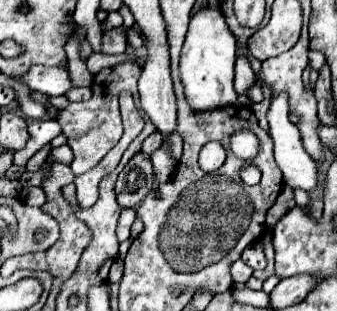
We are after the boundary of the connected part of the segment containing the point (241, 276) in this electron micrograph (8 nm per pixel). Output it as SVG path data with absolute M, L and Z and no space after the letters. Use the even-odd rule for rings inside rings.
M241 259L234 262L230 268L233 281L236 283L246 283L253 274L253 269L246 265Z

